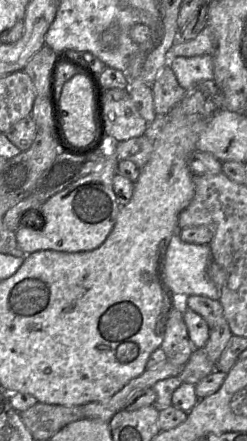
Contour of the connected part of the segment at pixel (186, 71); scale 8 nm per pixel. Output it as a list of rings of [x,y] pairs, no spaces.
[[[211,55],[177,56],[171,58],[168,65],[187,94],[196,90],[200,82],[214,79],[214,63]]]

